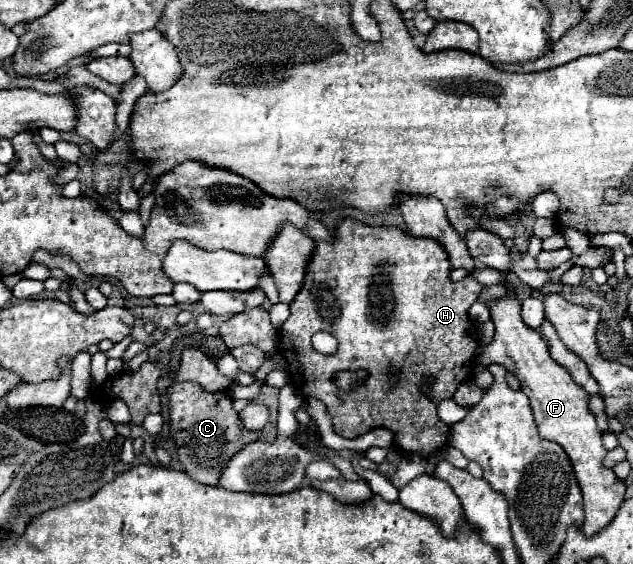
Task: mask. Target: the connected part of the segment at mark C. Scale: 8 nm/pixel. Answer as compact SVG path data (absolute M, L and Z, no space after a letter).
M173 382L167 388L169 424L175 440L175 454L187 476L207 486L219 486L223 466L241 450L259 438L261 432L249 432L233 408L229 390L207 392L197 382Z

